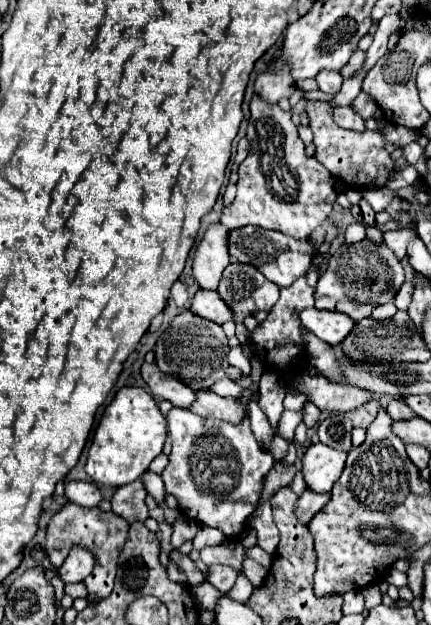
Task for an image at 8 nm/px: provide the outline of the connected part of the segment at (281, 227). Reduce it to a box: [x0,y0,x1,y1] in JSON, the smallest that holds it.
[220,93,338,239]

